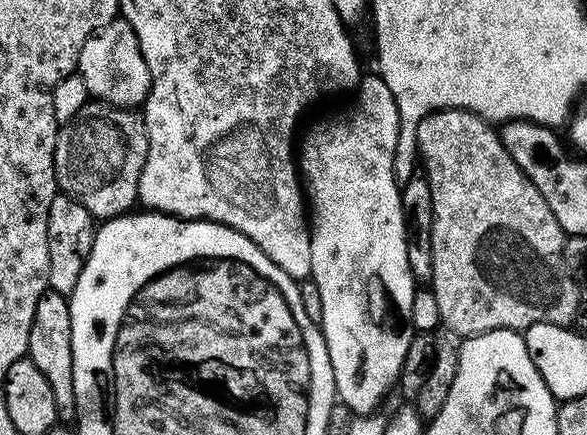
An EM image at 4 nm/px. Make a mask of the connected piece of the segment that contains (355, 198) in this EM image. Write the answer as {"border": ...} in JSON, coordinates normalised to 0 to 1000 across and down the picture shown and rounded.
{"border":[[[642,172],[618,175],[610,189],[606,207],[610,225],[603,232],[603,253],[591,264],[589,278],[562,278],[557,287],[535,287],[521,306],[521,317],[513,317],[511,340],[504,352],[504,377],[511,391],[513,414],[525,437],[525,471],[532,483],[532,524],[528,556],[532,559],[532,623],[528,637],[545,660],[545,697],[549,699],[549,733],[545,754],[549,777],[555,782],[559,816],[569,855],[569,890],[572,913],[581,929],[596,938],[598,952],[630,954],[651,922],[651,910],[663,894],[673,892],[678,864],[688,834],[688,816],[695,816],[702,749],[698,717],[709,667],[705,634],[695,614],[695,577],[692,575],[692,533],[688,531],[688,494],[685,492],[685,446],[676,411],[671,409],[671,359],[675,356],[675,320],[678,317],[678,285],[681,264],[675,246],[675,228],[668,209],[661,209],[661,191]]]}

